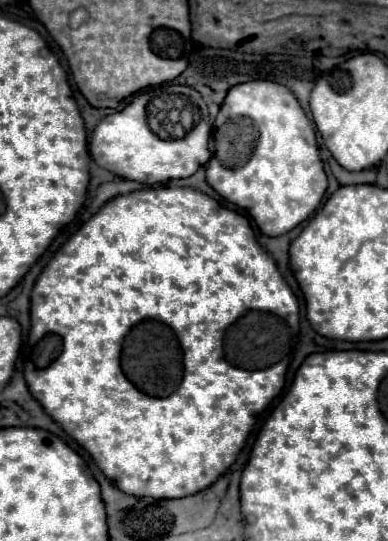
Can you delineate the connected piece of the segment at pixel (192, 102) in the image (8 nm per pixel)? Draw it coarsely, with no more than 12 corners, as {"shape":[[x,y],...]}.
{"shape":[[162,84],[100,120],[98,166],[144,184],[192,176],[214,126]]}

